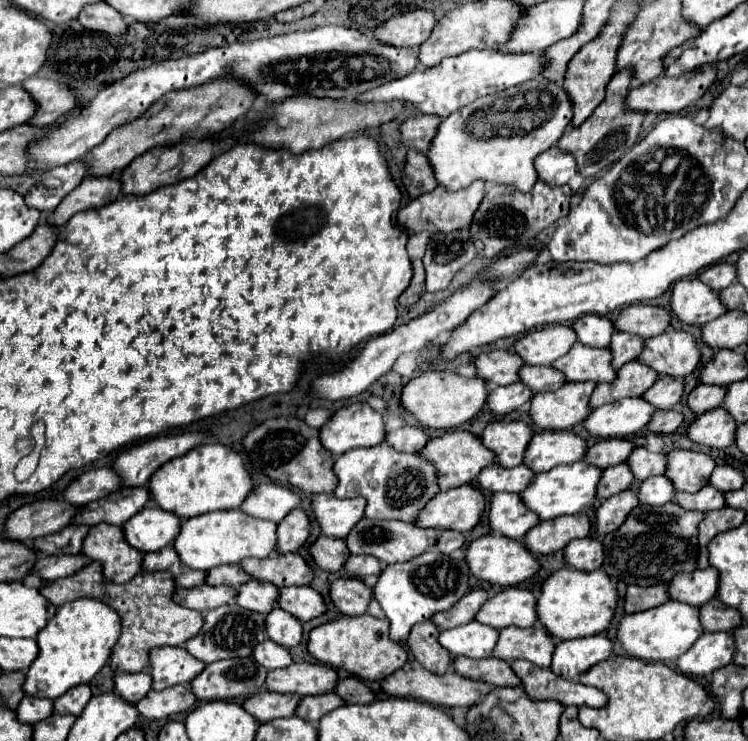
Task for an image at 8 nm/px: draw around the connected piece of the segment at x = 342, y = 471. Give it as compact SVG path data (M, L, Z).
M388 443L352 449L340 455L334 463L334 471L338 477L338 487L334 491L336 497L366 497L366 517L370 519L398 519L404 523L412 523L418 517L418 511L440 493L436 467L428 463L418 453L402 453Z

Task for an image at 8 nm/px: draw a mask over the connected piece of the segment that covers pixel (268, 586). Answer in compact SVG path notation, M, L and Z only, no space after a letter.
M252 579L250 583L242 585L238 589L238 605L244 609L252 609L258 613L268 613L270 609L276 607L276 599L280 597L280 589L274 587L272 583L256 581Z

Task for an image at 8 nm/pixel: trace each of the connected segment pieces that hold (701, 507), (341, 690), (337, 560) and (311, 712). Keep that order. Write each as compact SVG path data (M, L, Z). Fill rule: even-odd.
M712 485L702 487L698 493L676 493L676 503L692 511L714 511L726 505L724 493L716 491L716 487Z
M358 677L342 679L342 681L336 685L336 693L338 693L346 703L372 703L372 701L374 701L372 689L366 687L364 681L358 679Z
M320 535L314 541L314 545L310 547L310 553L312 553L316 565L324 571L340 571L350 557L350 551L348 551L344 539L334 539L334 537L326 537L326 535Z
M324 693L324 695L312 695L304 697L296 709L296 715L310 721L312 725L318 725L320 717L324 717L328 711L334 711L342 707L344 701L336 693Z

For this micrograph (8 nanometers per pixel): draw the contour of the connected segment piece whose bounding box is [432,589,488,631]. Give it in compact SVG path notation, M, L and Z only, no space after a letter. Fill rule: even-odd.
M474 589L468 595L464 595L450 611L444 611L444 613L438 613L436 617L432 617L432 621L434 623L450 623L450 625L440 625L442 631L458 627L458 625L466 625L476 617L478 609L486 601L488 601L488 593L484 589Z

